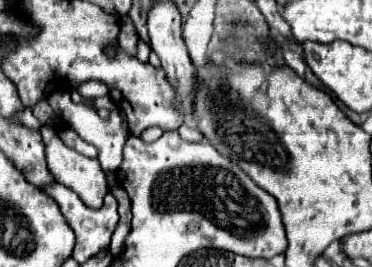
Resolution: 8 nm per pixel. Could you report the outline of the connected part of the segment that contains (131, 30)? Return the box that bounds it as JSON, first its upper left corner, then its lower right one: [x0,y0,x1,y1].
[118,16,138,56]

